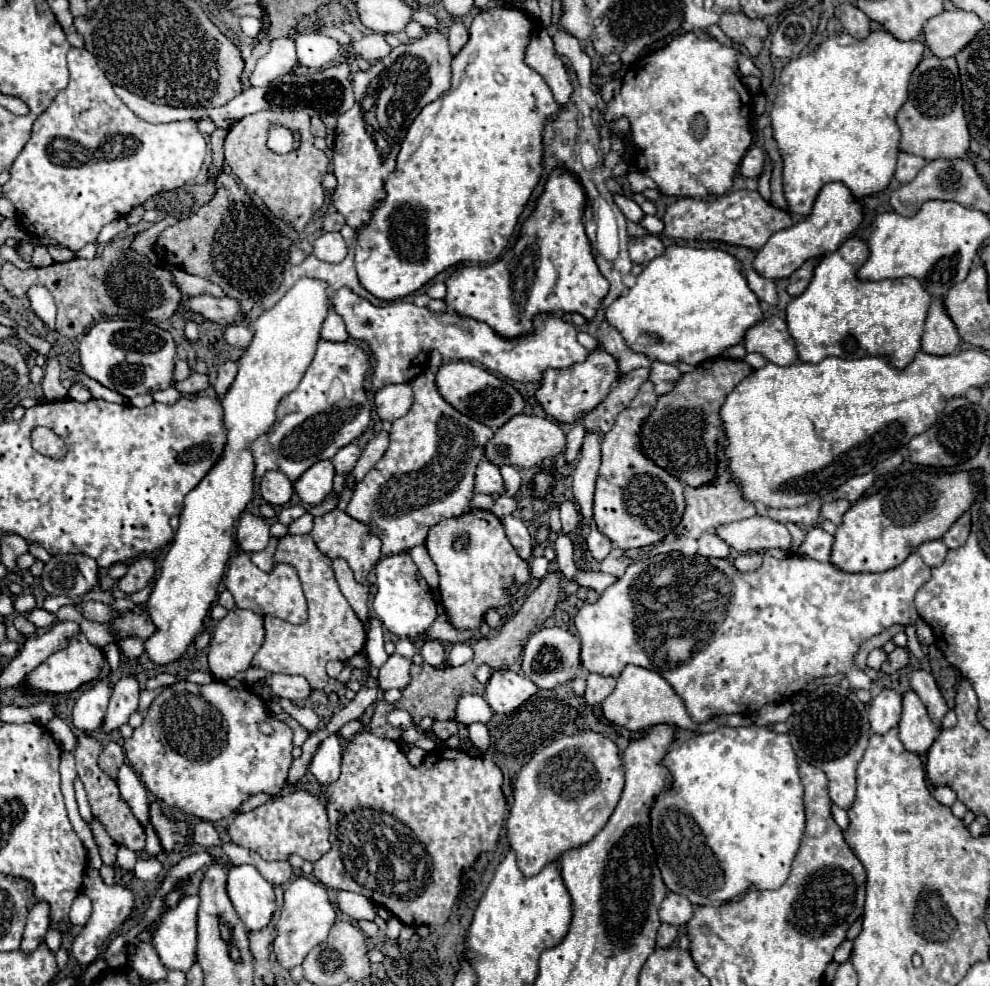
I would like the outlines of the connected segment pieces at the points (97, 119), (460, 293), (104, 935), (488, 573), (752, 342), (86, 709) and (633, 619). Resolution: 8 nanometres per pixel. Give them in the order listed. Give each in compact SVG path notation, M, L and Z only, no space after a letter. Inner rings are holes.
M71 48L71 52L67 54L67 66L69 66L69 86L65 90L61 90L55 100L49 104L49 108L35 120L33 124L33 132L31 132L31 138L29 142L25 144L23 152L17 156L17 160L13 162L11 166L11 180L1 188L3 196L9 198L17 210L17 216L19 216L19 222L23 228L29 228L33 234L31 236L37 236L37 238L53 238L57 240L59 244L63 246L69 246L71 250L81 250L85 244L89 242L97 242L97 234L99 230L109 224L111 220L115 218L121 218L125 216L129 210L133 210L135 206L141 206L147 198L159 194L159 192L165 192L165 190L175 190L175 188L181 188L183 184L195 180L195 176L199 174L199 168L205 160L205 154L207 154L207 140L203 138L203 134L199 132L197 128L197 120L183 120L183 122L171 122L171 124L149 124L145 120L141 120L139 116L135 116L119 98L117 94L113 92L111 88L111 82L105 78L103 70L97 66L97 60L91 52L87 50L77 50L77 48Z
M565 168L553 170L553 172L549 174L547 182L545 182L543 194L537 198L537 204L535 204L535 208L533 208L529 220L525 220L523 226L521 226L521 232L519 232L519 238L517 238L515 246L513 246L511 250L507 250L507 252L501 256L501 260L497 260L497 262L493 262L493 264L487 264L487 266L483 266L483 268L481 268L481 266L465 266L459 274L453 274L453 276L447 278L447 282L445 282L445 284L447 284L447 296L445 296L447 308L453 310L453 312L457 312L457 314L461 314L461 316L469 316L469 318L475 318L475 320L479 320L479 322L487 322L497 334L501 334L501 336L505 336L505 338L519 338L519 336L523 336L523 334L529 334L529 332L533 330L533 322L531 322L531 320L533 320L533 316L539 314L539 312L551 312L551 314L559 314L559 312L569 312L569 314L573 314L573 312L579 312L579 314L585 316L585 318L593 318L595 312L597 312L597 308L599 308L599 304L601 304L601 300L603 300L603 298L607 296L607 292L609 292L609 282L607 282L605 276L599 272L599 266L597 266L597 262L595 262L595 258L593 258L593 252L591 252L591 242L589 242L589 238L587 238L587 234L585 234L585 226L583 226L585 202L587 202L585 190L583 190L583 186L579 184L577 176L571 174L571 172L565 170Z
M89 868L85 872L83 892L93 902L93 914L91 914L89 922L83 926L81 934L75 938L71 954L79 962L79 966L87 968L89 964L93 964L101 956L103 946L107 944L111 932L115 932L125 922L125 918L133 912L133 908L135 908L135 892L129 886L123 886L123 884L105 884L101 874L99 874L99 870L95 870L95 868Z
M472 509L457 518L447 518L435 524L429 530L425 548L435 562L441 578L441 600L449 614L449 620L455 628L477 628L489 608L499 608L499 614L507 614L509 594L505 594L505 586L511 580L527 582L529 578L529 566L525 560L521 560L511 548L511 542L505 536L501 520L491 511ZM465 530L471 538L469 548L465 552L453 550L453 536Z
M771 316L757 322L745 334L745 348L747 352L759 352L769 362L779 366L789 366L799 360L795 350L795 340L791 338L785 320Z
M109 678L95 680L91 686L77 698L75 708L73 708L73 724L81 732L91 732L97 730L105 718L107 706L111 698L111 682Z
M667 552L667 554L657 554L657 556L651 556L647 560L631 564L625 570L625 574L599 596L599 600L595 604L585 604L579 610L579 614L573 620L573 626L577 630L577 636L581 638L583 668L587 668L589 672L597 672L601 676L619 676L621 670L627 664L635 664L635 666L659 672L675 688L675 692L683 698L691 720L697 722L697 724L703 724L713 714L751 716L759 708L763 708L765 704L789 700L799 690L803 690L807 686L807 682L811 682L815 678L821 678L821 676L843 674L848 679L852 691L869 690L872 680L863 670L859 670L853 662L853 658L859 650L859 644L865 642L867 638L875 636L875 634L881 634L883 630L887 630L893 624L903 624L903 626L915 624L919 620L919 614L915 610L915 604L913 604L915 592L929 580L929 576L931 576L931 568L921 560L921 556L917 552L913 552L901 566L885 570L885 572L875 572L875 574L849 574L849 572L839 570L831 562L819 562L819 560L803 558L801 554L793 554L793 556L787 556L787 558L781 558L781 560L771 558L769 554L765 554L761 568L757 568L755 572L739 572L733 566L733 562L727 560L727 558L705 558L705 556L699 556L699 554L685 556L681 552Z

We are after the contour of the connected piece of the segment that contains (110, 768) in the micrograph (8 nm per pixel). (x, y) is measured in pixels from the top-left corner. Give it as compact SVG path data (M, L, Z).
M109 742L103 746L103 752L99 756L99 768L111 776L113 780L117 780L117 772L119 768L125 764L125 754L123 754L123 748L115 742Z

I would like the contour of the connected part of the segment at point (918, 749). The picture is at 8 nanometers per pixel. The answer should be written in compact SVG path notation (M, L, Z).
M907 692L903 696L903 716L899 722L899 736L903 746L915 754L927 754L927 750L939 736L939 728L929 718L927 708L923 706L923 702L915 692Z

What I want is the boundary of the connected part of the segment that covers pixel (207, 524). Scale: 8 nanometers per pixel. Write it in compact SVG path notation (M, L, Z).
M303 278L273 308L265 310L253 322L255 336L239 358L239 372L237 372L231 388L219 398L221 406L223 406L223 426L227 430L227 442L225 442L223 454L213 464L213 468L207 472L207 476L185 496L179 530L177 530L175 540L163 560L161 574L153 586L153 592L147 600L147 612L153 620L153 624L157 626L157 632L145 640L145 650L155 664L169 664L185 654L187 646L193 642L197 632L203 628L203 620L207 616L207 610L211 608L211 602L217 598L217 586L221 582L225 564L227 564L231 548L233 548L235 518L239 518L239 514L245 510L245 506L253 498L255 458L251 454L251 444L259 436L263 436L271 430L271 424L275 424L275 408L277 408L279 400L299 386L307 366L311 364L311 360L315 356L321 324L327 316L325 288L327 288L327 284L321 280Z

